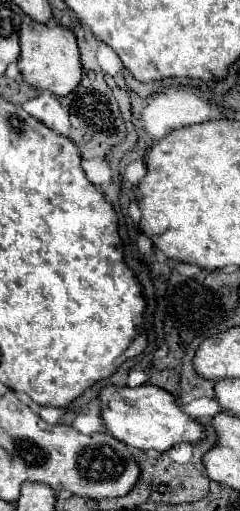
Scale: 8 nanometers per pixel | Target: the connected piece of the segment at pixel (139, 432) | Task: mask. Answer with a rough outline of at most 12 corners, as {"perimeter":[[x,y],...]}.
{"perimeter":[[152,384],[108,386],[108,434],[146,452],[198,444],[204,426]]}

